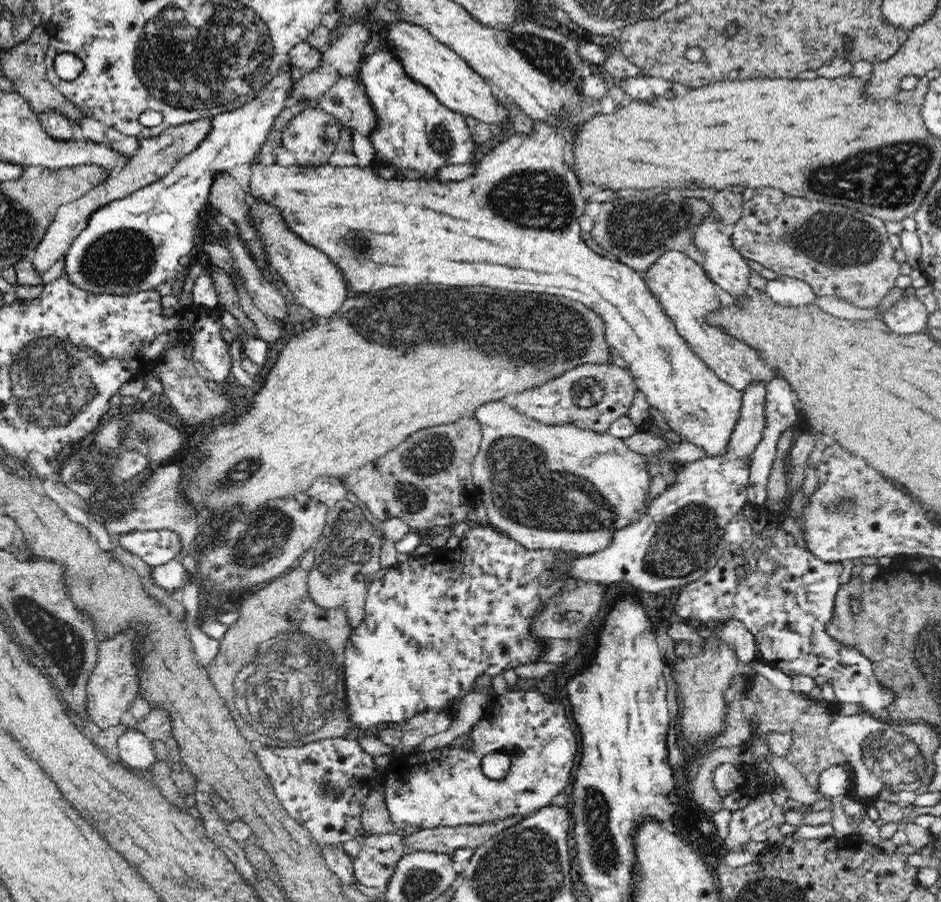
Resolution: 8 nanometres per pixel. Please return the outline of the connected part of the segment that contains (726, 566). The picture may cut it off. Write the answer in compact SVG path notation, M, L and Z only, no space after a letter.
M746 507L746 509L742 509L742 512L733 514L727 523L728 526L725 526L724 534L725 552L721 562L715 568L708 570L708 572L706 572L706 574L704 574L704 576L702 576L699 580L696 580L696 582L681 588L680 596L678 597L678 600L676 600L675 604L675 612L683 619L698 619L704 623L708 621L721 621L723 619L728 620L728 618L732 618L732 616L735 616L735 618L740 618L746 624L746 626L748 626L750 632L758 636L758 641L760 641L760 649L762 649L762 657L764 657L765 662L776 666L778 669L786 672L786 674L789 674L791 677L794 677L793 674L808 675L813 679L816 676L824 676L833 684L836 699L839 703L855 702L856 704L860 704L862 702L866 710L869 710L873 716L887 716L890 708L892 708L892 706L894 706L894 704L896 704L896 702L898 702L901 698L899 693L895 692L890 686L884 686L880 683L875 675L875 671L873 670L872 661L869 658L866 658L866 656L860 652L860 649L838 641L836 637L829 633L829 625L832 625L837 618L836 599L839 598L840 593L840 576L842 576L844 568L842 564L823 562L810 551L803 551L800 547L798 547L797 542L790 533L776 526L776 518L774 518L774 514L766 512L764 508L762 508L762 510L747 510Z

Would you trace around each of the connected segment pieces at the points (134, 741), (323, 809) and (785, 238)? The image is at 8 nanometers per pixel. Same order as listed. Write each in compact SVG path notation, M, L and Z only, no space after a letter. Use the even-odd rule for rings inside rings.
M130 730L118 740L121 761L128 768L140 772L157 770L158 756L152 747L151 738L138 730Z
M358 736L325 738L301 747L273 744L258 751L258 756L284 808L310 830L319 843L340 847L367 832L362 812L373 789L376 764L375 756L362 748Z
M762 187L756 189L752 198L746 200L744 204L744 215L740 224L734 228L734 245L742 251L742 255L747 259L756 260L756 262L762 263L765 267L772 269L777 274L783 274L791 276L792 278L802 279L814 288L817 296L833 295L839 298L844 298L848 302L856 304L862 308L877 307L884 302L884 298L890 294L892 288L896 288L898 284L898 278L902 276L902 264L900 259L896 257L896 246L892 244L892 234L886 226L884 218L878 218L865 213L857 212L853 209L848 209L839 205L829 204L826 202L820 202L818 200L806 199L798 196L792 196L785 193L780 189L773 189L772 187Z

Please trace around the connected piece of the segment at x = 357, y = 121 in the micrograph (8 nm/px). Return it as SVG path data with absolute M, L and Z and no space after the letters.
M352 74L337 76L336 82L330 85L330 88L324 94L317 96L315 100L316 107L333 114L342 128L350 132L350 136L372 139L381 130L379 110L375 108L367 86L363 84L359 76Z

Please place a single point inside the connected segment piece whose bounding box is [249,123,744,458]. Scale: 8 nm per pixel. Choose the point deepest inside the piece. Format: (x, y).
(380, 232)

